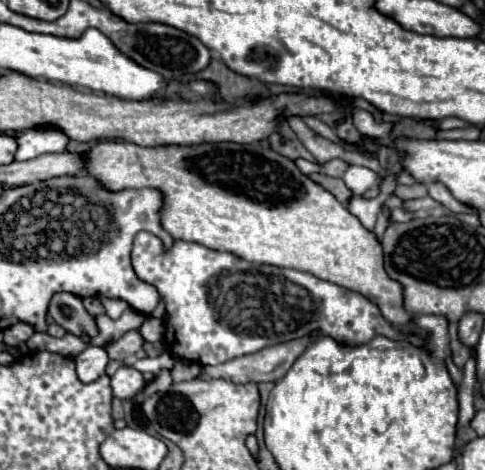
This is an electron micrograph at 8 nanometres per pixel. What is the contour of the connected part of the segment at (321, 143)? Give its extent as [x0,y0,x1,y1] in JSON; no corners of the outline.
[289,118,383,178]

